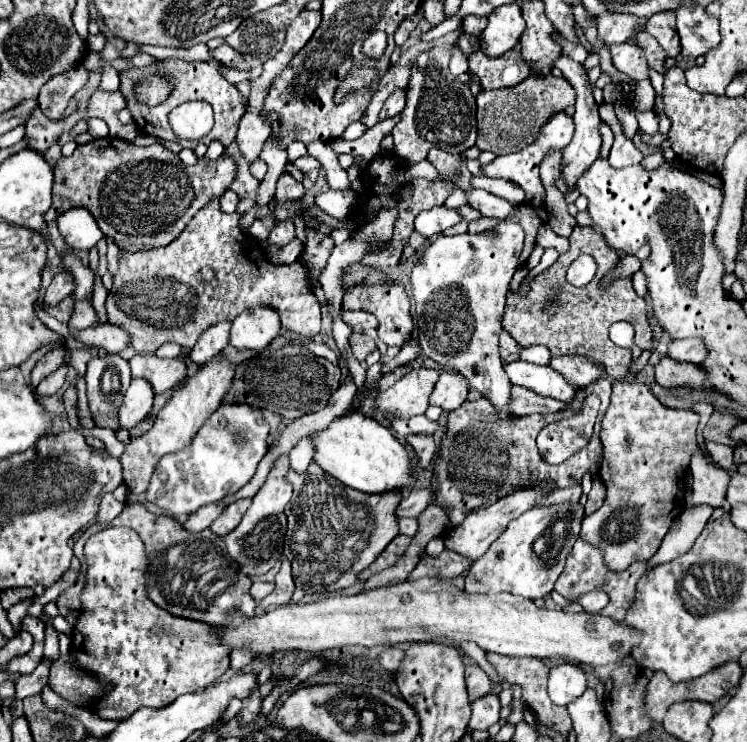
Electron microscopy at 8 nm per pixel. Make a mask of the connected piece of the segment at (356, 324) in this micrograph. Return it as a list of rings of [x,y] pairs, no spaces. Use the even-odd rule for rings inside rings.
[[[341,311],[341,317],[353,332],[366,332],[370,328],[378,328],[378,320],[372,314],[359,311]]]

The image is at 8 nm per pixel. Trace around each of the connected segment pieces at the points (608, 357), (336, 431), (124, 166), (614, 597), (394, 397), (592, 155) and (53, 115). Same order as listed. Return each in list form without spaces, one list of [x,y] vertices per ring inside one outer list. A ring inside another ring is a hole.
[[[576,226],[572,236],[570,236],[570,250],[566,254],[560,254],[558,260],[546,268],[542,274],[538,274],[530,282],[530,294],[520,296],[518,292],[508,292],[506,300],[506,310],[504,310],[504,330],[510,332],[510,336],[524,348],[532,344],[542,344],[548,346],[552,356],[586,356],[600,364],[604,372],[614,378],[614,380],[624,380],[630,374],[630,364],[632,364],[632,352],[626,348],[614,346],[614,342],[608,336],[608,328],[612,322],[626,320],[634,326],[636,336],[634,342],[638,348],[648,350],[652,348],[652,326],[648,322],[648,312],[646,312],[646,300],[640,298],[634,288],[632,288],[632,278],[616,278],[608,286],[600,286],[602,278],[610,272],[616,270],[620,262],[620,256],[616,250],[608,248],[604,236],[596,232],[590,226]],[[580,254],[590,254],[598,262],[598,272],[594,280],[584,286],[576,288],[566,282],[566,270],[568,266],[576,260]]]
[[[360,412],[334,418],[328,428],[312,434],[310,442],[316,450],[314,462],[326,474],[334,476],[350,488],[368,494],[380,494],[394,488],[406,490],[412,484],[410,460],[402,444],[392,436],[392,432],[386,426]]]
[[[96,138],[88,144],[82,144],[74,150],[72,156],[62,156],[56,162],[54,168],[54,196],[52,196],[52,208],[44,214],[44,220],[56,220],[62,212],[82,206],[90,210],[90,214],[96,218],[100,230],[114,238],[116,244],[124,250],[150,250],[156,246],[170,244],[194,218],[194,214],[212,198],[222,196],[230,182],[236,176],[236,166],[230,158],[220,156],[218,160],[200,160],[196,166],[186,166],[178,158],[178,154],[162,148],[160,144],[152,146],[136,146],[126,140],[118,138]]]
[[[578,540],[578,542],[574,544],[574,548],[572,548],[568,560],[566,560],[566,568],[564,568],[564,572],[560,574],[560,578],[558,578],[556,586],[554,586],[554,590],[560,592],[564,598],[572,598],[572,600],[580,598],[580,596],[586,594],[586,592],[602,590],[602,592],[608,594],[610,602],[608,602],[608,606],[606,606],[600,614],[610,616],[612,620],[624,620],[624,616],[626,616],[630,604],[634,602],[636,584],[638,584],[638,580],[640,580],[648,570],[650,570],[650,568],[648,568],[648,562],[636,562],[636,564],[632,564],[632,566],[630,566],[628,570],[624,570],[624,572],[608,572],[608,570],[604,568],[604,562],[600,560],[600,552],[596,552],[596,548],[592,548],[590,544],[584,544],[582,540]]]
[[[428,368],[410,370],[392,388],[378,392],[376,410],[382,412],[384,418],[388,418],[388,412],[398,412],[398,416],[424,414],[438,378],[440,372],[428,372]]]
[[[562,56],[554,67],[558,68],[560,72],[562,72],[562,76],[576,88],[576,114],[574,114],[574,124],[576,124],[576,134],[574,134],[574,138],[572,138],[572,144],[568,144],[568,148],[564,148],[564,152],[562,152],[562,178],[564,178],[564,184],[572,190],[572,188],[576,188],[576,182],[578,182],[578,178],[590,168],[590,164],[598,158],[598,154],[600,154],[600,144],[602,144],[602,138],[600,138],[600,130],[598,130],[598,126],[600,126],[600,116],[598,116],[598,104],[596,104],[596,100],[594,100],[594,96],[592,96],[592,90],[596,88],[596,84],[592,84],[590,80],[588,80],[588,74],[586,74],[586,68],[580,64],[580,62],[576,62],[576,60],[572,60],[570,56]]]
[[[82,64],[50,78],[40,90],[38,104],[50,120],[60,120],[68,102],[87,83],[88,71]]]

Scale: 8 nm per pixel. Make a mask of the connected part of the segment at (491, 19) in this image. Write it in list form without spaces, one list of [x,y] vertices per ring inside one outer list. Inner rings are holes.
[[[504,4],[488,16],[488,26],[480,34],[480,50],[486,56],[502,56],[512,50],[524,34],[526,22],[520,12],[520,4]]]

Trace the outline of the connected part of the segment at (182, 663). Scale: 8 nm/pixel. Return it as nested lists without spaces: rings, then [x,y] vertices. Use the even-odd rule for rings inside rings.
[[[110,526],[110,528],[104,528],[100,530],[98,534],[90,536],[86,540],[86,546],[84,546],[84,554],[86,554],[86,564],[88,564],[88,572],[86,572],[86,586],[84,586],[84,592],[82,592],[82,610],[80,610],[80,616],[76,620],[76,630],[74,630],[74,636],[72,636],[72,648],[70,648],[70,656],[74,660],[74,664],[78,668],[82,668],[84,674],[92,674],[96,676],[102,684],[106,684],[106,690],[102,698],[94,700],[90,710],[102,718],[102,720],[124,720],[124,716],[130,716],[134,710],[142,708],[142,706],[148,706],[148,708],[166,708],[170,706],[178,696],[182,694],[188,694],[188,692],[198,692],[198,690],[204,690],[212,684],[216,684],[220,680],[220,676],[230,668],[230,652],[232,648],[222,644],[222,638],[220,638],[220,628],[214,626],[214,624],[206,624],[206,622],[198,622],[198,620],[190,620],[190,618],[180,618],[180,616],[174,616],[170,612],[166,612],[164,608],[156,606],[148,596],[146,596],[146,588],[144,588],[144,568],[146,568],[146,552],[144,552],[144,544],[140,540],[140,536],[136,536],[136,532],[132,532],[132,528],[124,528],[124,526]]]

